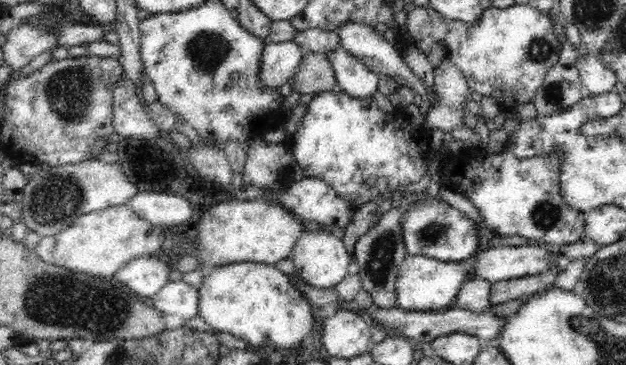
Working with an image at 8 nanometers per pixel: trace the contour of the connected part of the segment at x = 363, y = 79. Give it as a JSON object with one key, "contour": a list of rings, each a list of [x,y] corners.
{"contour":[[[339,47],[326,52],[336,78],[336,89],[352,97],[368,99],[377,90],[379,73],[372,71],[360,58]]]}

